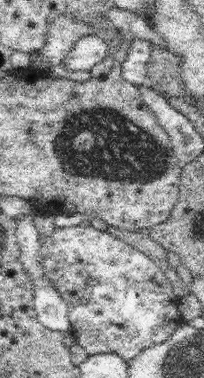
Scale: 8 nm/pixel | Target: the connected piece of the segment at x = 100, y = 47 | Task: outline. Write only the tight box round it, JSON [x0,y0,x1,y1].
[62,33,109,75]

